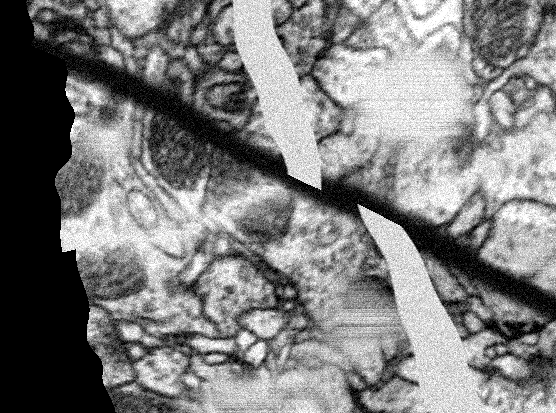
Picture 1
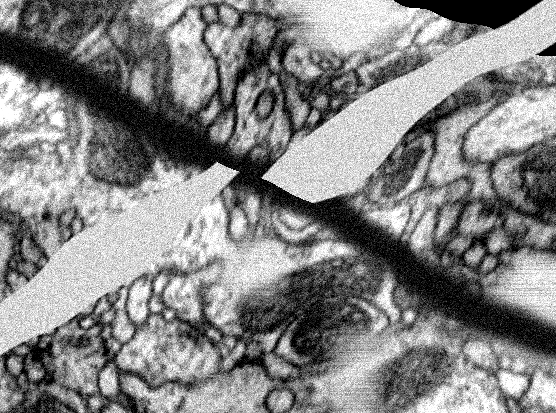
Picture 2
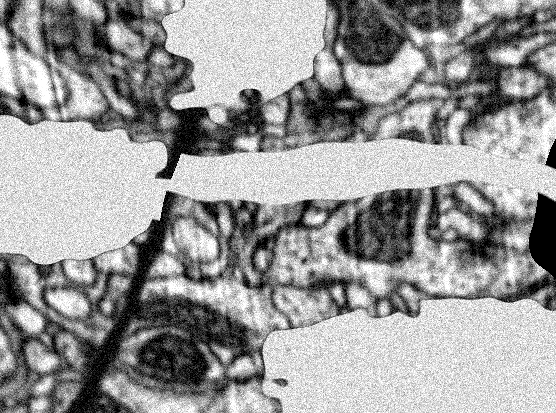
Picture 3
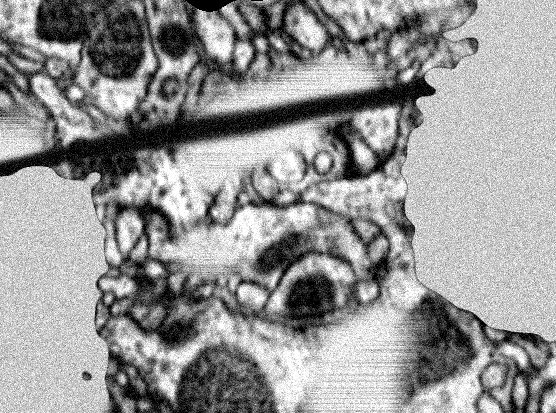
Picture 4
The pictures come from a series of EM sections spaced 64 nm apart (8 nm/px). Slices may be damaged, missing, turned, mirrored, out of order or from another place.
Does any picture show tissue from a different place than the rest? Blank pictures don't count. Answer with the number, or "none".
none

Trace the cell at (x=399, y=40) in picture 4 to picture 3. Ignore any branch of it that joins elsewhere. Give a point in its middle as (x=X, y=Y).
(x=118, y=35)

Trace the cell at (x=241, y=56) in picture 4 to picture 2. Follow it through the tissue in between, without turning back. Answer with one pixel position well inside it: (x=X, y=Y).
(x=209, y=113)

